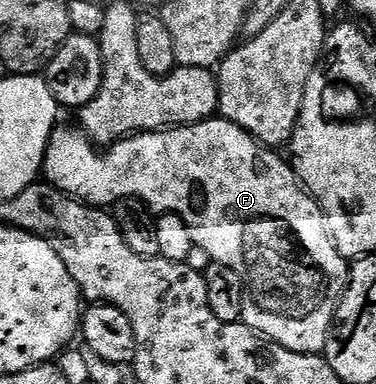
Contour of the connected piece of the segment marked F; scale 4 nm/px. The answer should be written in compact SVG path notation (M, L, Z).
M214 118L212 120L205 120L201 124L186 124L179 128L171 128L168 130L162 130L160 132L139 132L132 136L126 136L117 141L115 144L108 145L102 151L98 145L94 144L92 140L89 139L88 136L85 135L84 131L80 127L74 126L74 128L61 128L62 126L54 127L53 133L49 136L49 145L47 146L47 150L45 151L45 162L43 165L43 176L48 183L52 184L54 188L58 188L63 194L67 194L71 197L72 200L80 200L82 204L89 204L93 208L99 208L102 210L108 209L115 202L119 202L123 198L131 198L132 196L136 198L136 200L142 200L142 202L148 206L154 213L157 214L172 214L174 216L178 216L179 218L183 218L183 222L187 222L187 226L191 230L191 238L193 239L194 245L198 249L201 248L203 251L209 255L208 259L215 264L222 264L223 266L231 266L231 270L235 270L235 274L239 274L239 278L241 279L241 283L245 285L245 293L243 294L243 314L241 315L241 320L246 324L247 327L253 329L254 332L265 337L266 341L278 344L279 346L283 346L287 350L291 350L292 352L307 352L310 354L321 354L325 351L325 343L327 342L327 338L329 337L329 329L333 326L333 317L337 314L337 306L341 302L341 294L345 291L345 285L349 282L349 269L350 265L347 263L345 257L341 256L335 250L335 246L333 245L333 239L331 238L331 234L327 230L327 222L325 221L325 215L321 213L321 208L317 204L317 201L313 199L312 196L309 195L308 192L305 191L304 187L299 183L297 179L297 173L293 171L292 167L288 163L285 163L279 159L276 154L276 151L271 148L265 147L265 145L260 144L258 140L256 140L251 134L247 134L240 128L239 126L235 126L231 123L230 120L224 118Z

